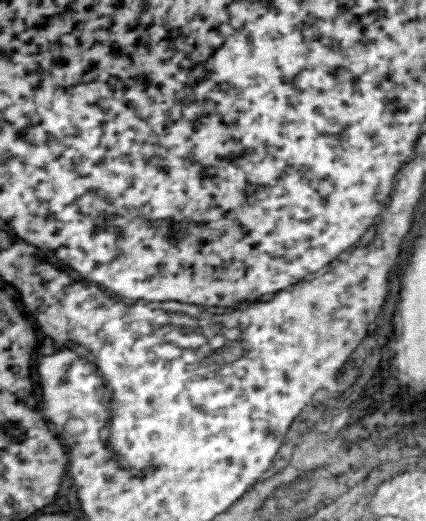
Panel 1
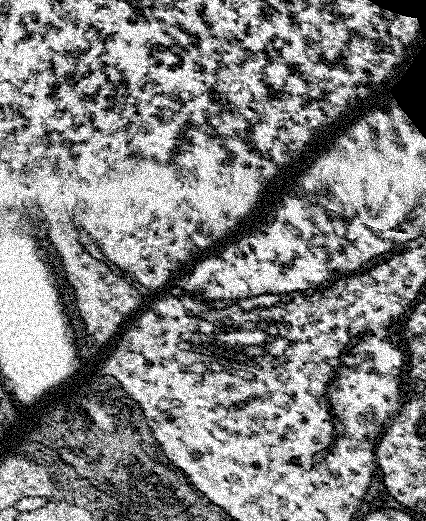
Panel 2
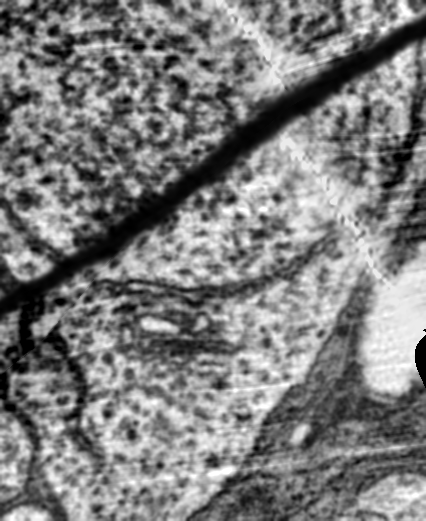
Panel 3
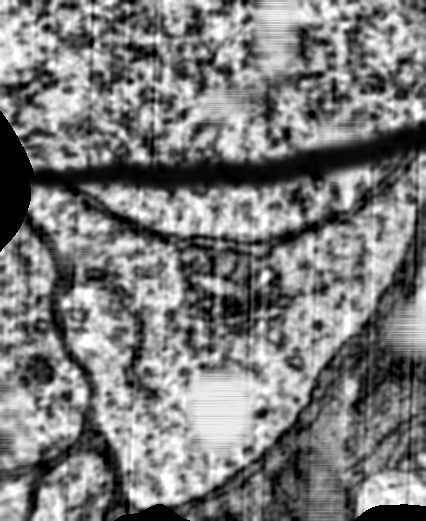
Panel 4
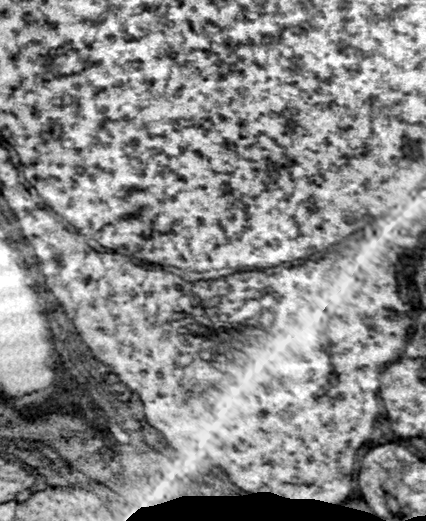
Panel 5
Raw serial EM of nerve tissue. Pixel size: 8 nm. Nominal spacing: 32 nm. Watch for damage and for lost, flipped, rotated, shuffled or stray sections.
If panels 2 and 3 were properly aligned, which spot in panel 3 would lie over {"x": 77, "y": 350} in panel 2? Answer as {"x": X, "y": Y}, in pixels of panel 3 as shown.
{"x": 361, "y": 319}

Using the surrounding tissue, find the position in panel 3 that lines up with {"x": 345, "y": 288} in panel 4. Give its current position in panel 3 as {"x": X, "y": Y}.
{"x": 289, "y": 342}

